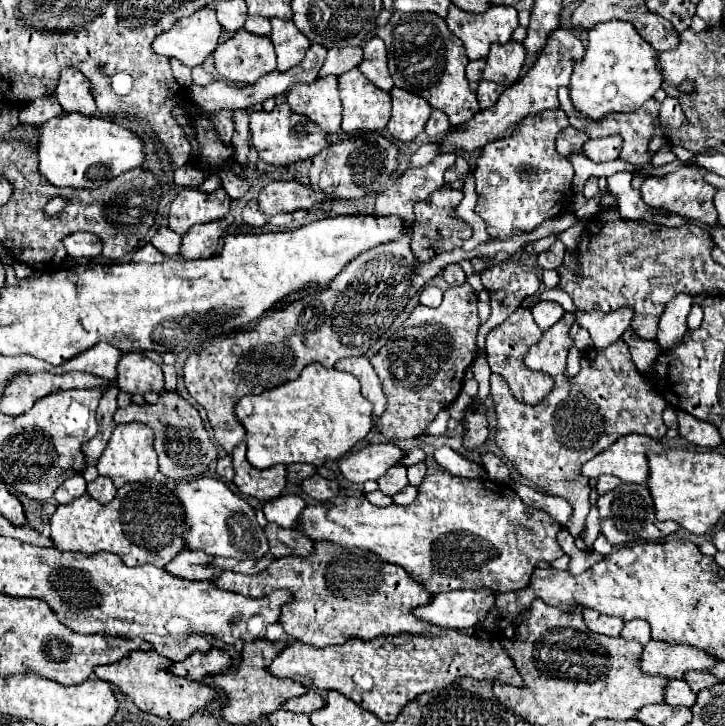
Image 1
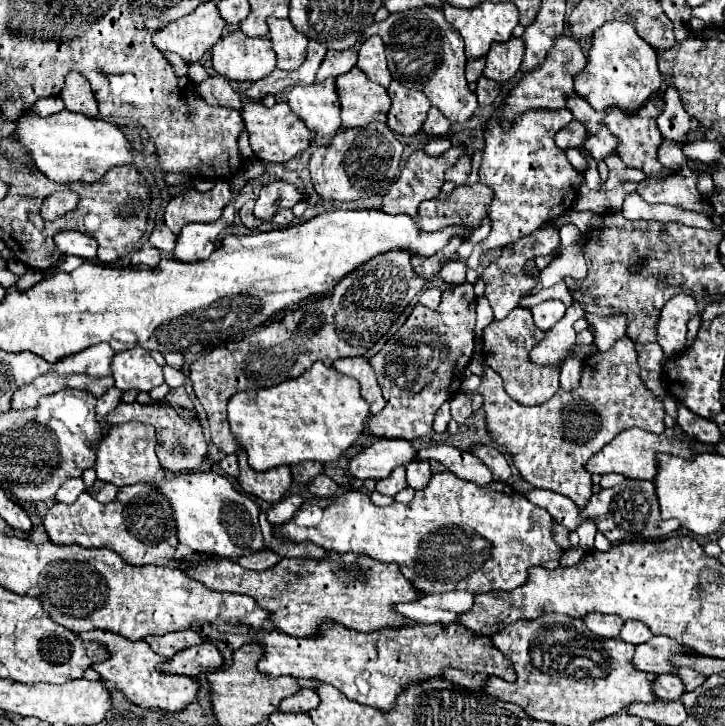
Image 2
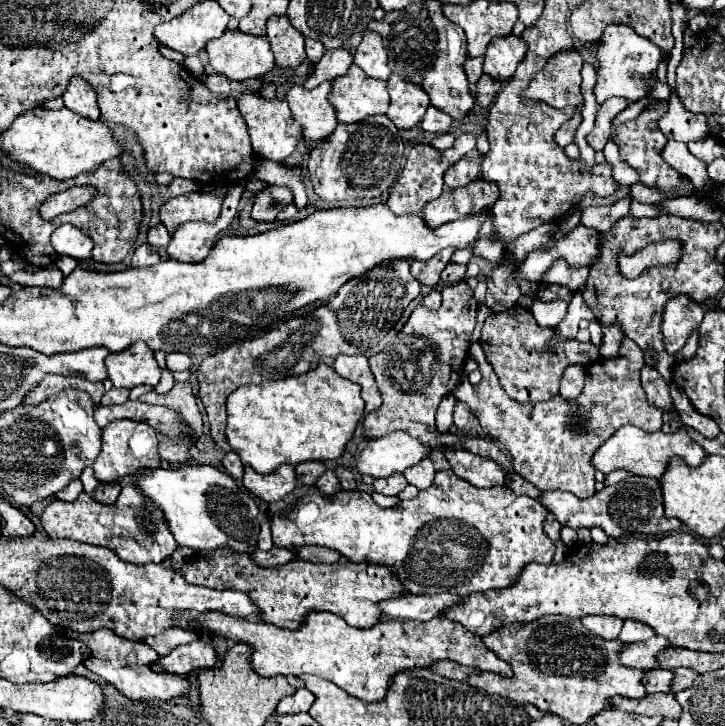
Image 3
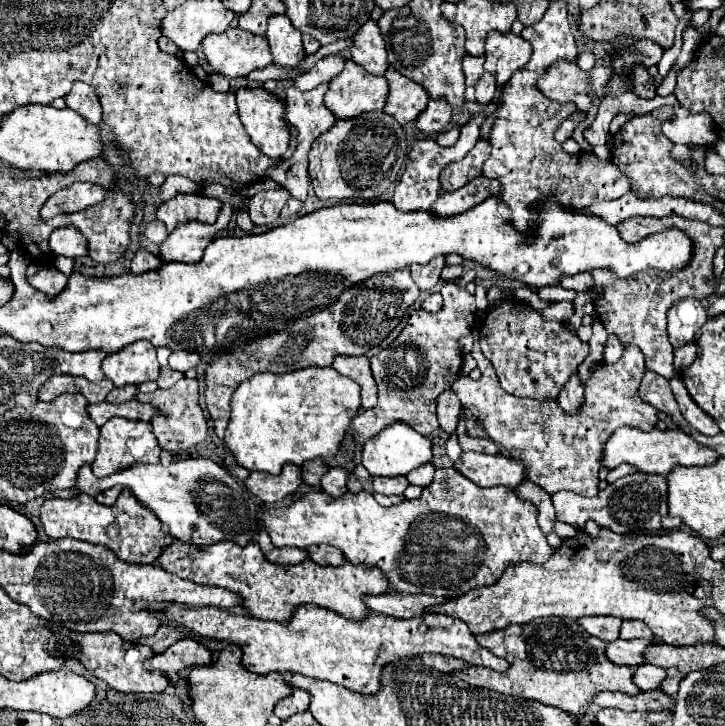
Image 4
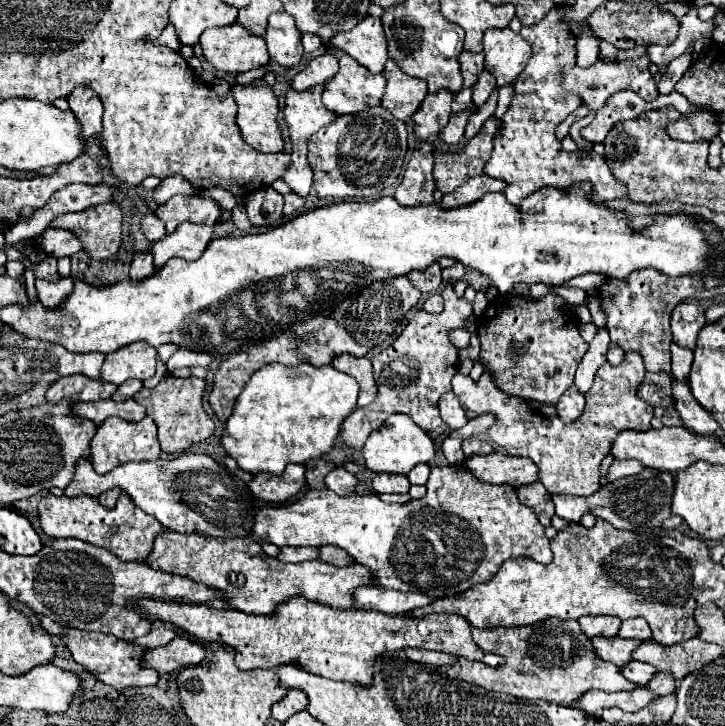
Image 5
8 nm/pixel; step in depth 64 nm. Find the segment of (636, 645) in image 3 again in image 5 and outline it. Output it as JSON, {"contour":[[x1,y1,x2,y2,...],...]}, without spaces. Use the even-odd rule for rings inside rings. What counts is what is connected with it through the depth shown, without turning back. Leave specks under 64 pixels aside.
{"contour":[[614,636,614,638,590,638,592,646,594,646,594,652,596,656,600,656,602,660,608,660,616,666,622,666,626,662,630,662,630,654,632,650,640,644,640,640,632,640,632,638,620,638,620,636]]}

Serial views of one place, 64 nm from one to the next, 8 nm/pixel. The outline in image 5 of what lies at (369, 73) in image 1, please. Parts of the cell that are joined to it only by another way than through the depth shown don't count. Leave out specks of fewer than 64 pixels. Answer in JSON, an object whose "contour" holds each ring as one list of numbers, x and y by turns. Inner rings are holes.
{"contour":[[366,16,352,30,338,32,326,44,328,48,342,50,366,66,372,74,380,74,388,60,386,38,380,18]]}

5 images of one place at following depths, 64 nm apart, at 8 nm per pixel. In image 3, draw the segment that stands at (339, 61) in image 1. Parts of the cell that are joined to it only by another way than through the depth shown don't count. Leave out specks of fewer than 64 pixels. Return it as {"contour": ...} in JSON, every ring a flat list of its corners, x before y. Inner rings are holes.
{"contour":[[342,48,328,50,320,58,320,62,316,64,314,72,306,78,304,88,312,90,312,88,316,88,318,84,322,84,326,80,334,80,336,76,342,76,348,70,350,64,352,64,352,54,348,50,342,50]]}

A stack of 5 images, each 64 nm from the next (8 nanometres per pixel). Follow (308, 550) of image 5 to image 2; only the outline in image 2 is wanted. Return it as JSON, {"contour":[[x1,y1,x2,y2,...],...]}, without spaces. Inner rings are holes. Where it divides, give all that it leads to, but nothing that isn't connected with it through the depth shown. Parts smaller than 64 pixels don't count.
{"contour":[[266,548,266,550,260,550,260,552,252,552,244,558,238,558,238,562,244,566,244,568,252,568,252,570,266,570,274,564,278,564,282,560,282,556,278,556,274,550]]}

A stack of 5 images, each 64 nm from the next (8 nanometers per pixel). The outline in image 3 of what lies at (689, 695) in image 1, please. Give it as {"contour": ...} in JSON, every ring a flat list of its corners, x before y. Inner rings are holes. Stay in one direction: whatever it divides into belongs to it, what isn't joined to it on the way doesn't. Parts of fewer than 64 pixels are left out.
{"contour":[[652,668,644,672,644,688,648,694,652,692,670,692,670,682,672,682,672,672,662,670,662,668]]}

